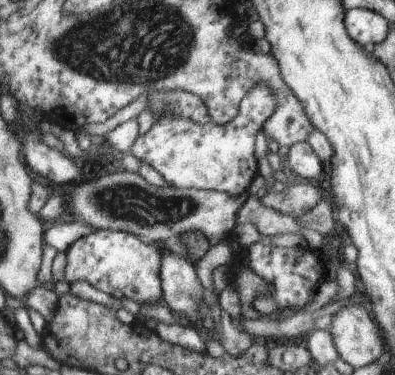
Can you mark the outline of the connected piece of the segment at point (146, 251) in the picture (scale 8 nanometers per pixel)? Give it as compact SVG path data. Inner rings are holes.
M95 230L80 237L66 249L63 279L67 284L77 280L85 281L109 296L113 291L119 291L122 297L138 305L160 303L160 267L162 256L165 255L162 251L163 245L158 240L145 242L122 231Z

